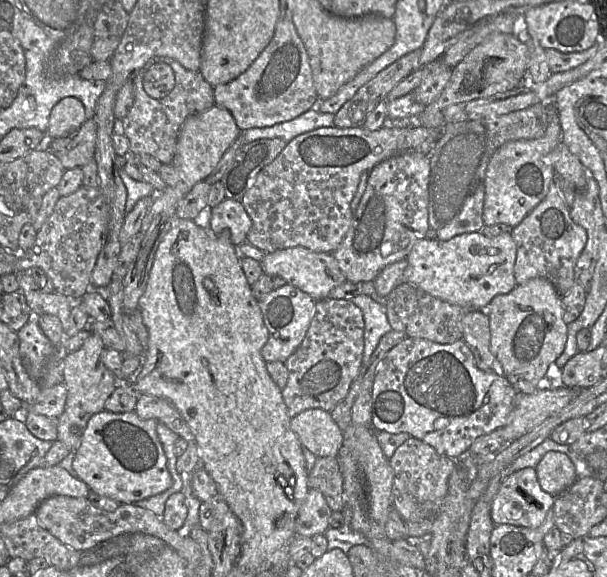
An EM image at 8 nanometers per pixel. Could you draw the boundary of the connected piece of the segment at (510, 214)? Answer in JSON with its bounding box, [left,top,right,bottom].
[483,103,562,227]

